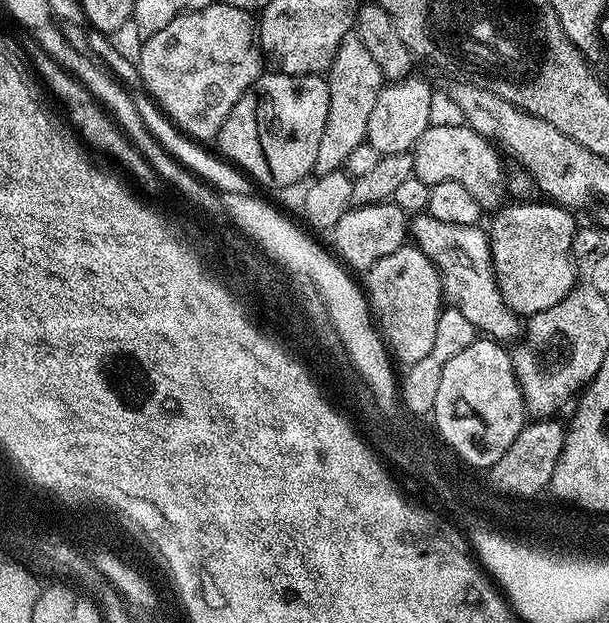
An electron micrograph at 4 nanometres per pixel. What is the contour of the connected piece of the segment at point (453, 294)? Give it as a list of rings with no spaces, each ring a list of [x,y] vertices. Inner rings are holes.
[[[423,211],[409,222],[408,233],[413,244],[424,251],[424,255],[428,255],[428,259],[438,268],[442,280],[442,296],[447,306],[458,309],[460,315],[464,315],[464,319],[468,319],[468,323],[472,323],[475,330],[487,338],[507,343],[519,336],[520,317],[508,308],[502,292],[498,290],[490,259],[490,240],[485,228],[440,223],[440,219],[432,219],[429,213]]]

